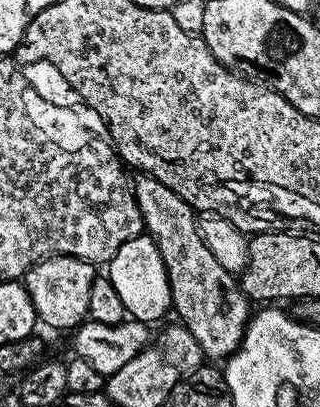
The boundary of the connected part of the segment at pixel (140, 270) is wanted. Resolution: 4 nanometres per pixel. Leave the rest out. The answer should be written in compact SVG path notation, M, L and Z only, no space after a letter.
M141 234L123 244L112 255L112 259L107 261L106 274L110 282L114 282L114 290L118 290L122 306L126 306L131 319L151 325L152 320L160 320L167 312L169 314L172 308L170 282L162 254L159 253L159 248L150 235Z

